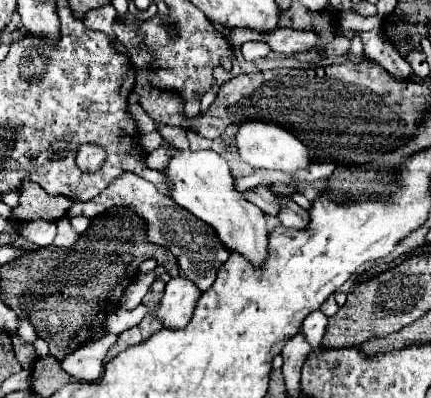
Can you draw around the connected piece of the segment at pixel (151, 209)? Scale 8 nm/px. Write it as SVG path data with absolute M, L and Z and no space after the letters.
M122 172L96 198L92 198L88 202L72 200L72 206L70 206L66 216L68 218L72 218L72 216L94 218L94 216L98 216L98 214L102 214L102 212L106 212L106 210L110 210L114 206L130 206L136 214L140 214L148 224L148 240L166 246L176 256L182 274L186 274L186 278L190 278L192 282L198 282L198 288L202 292L208 290L214 284L216 272L228 260L230 250L220 242L218 234L206 222L198 220L194 214L190 214L188 210L178 206L172 198L162 194L154 184L146 182L138 174Z

